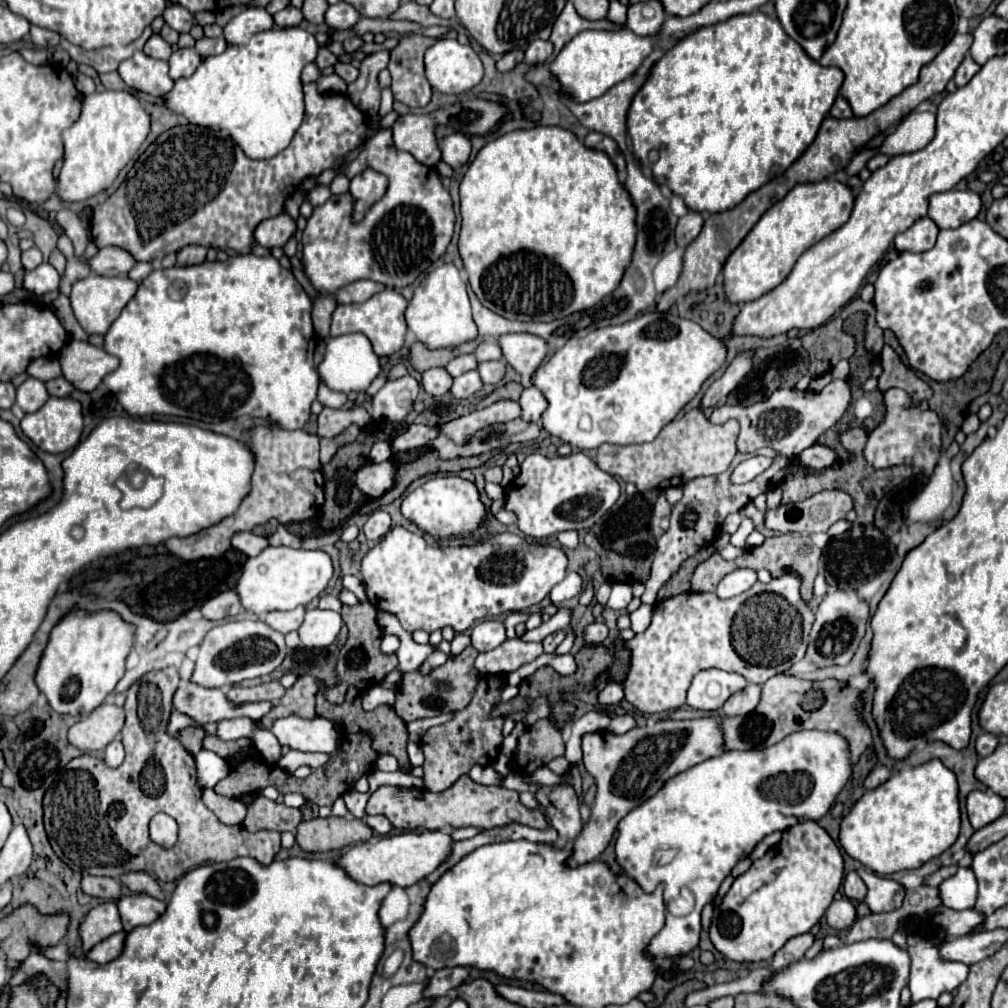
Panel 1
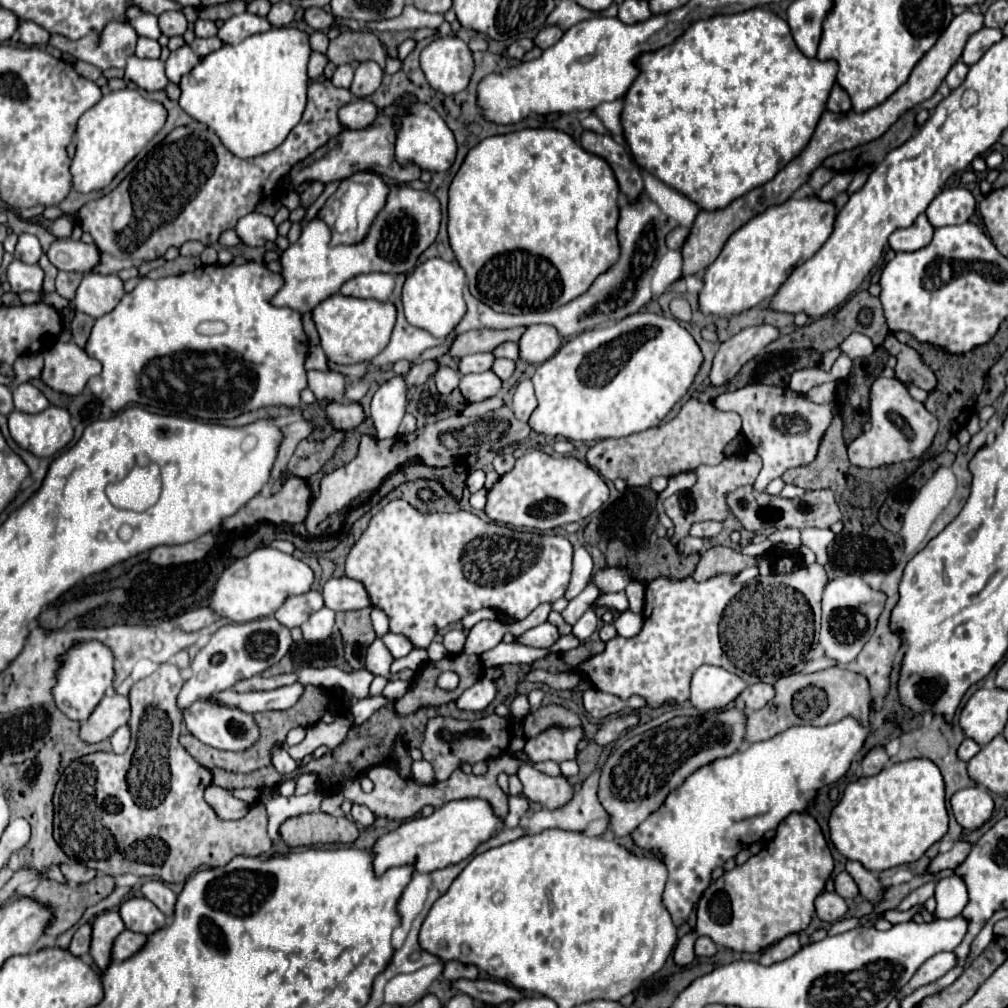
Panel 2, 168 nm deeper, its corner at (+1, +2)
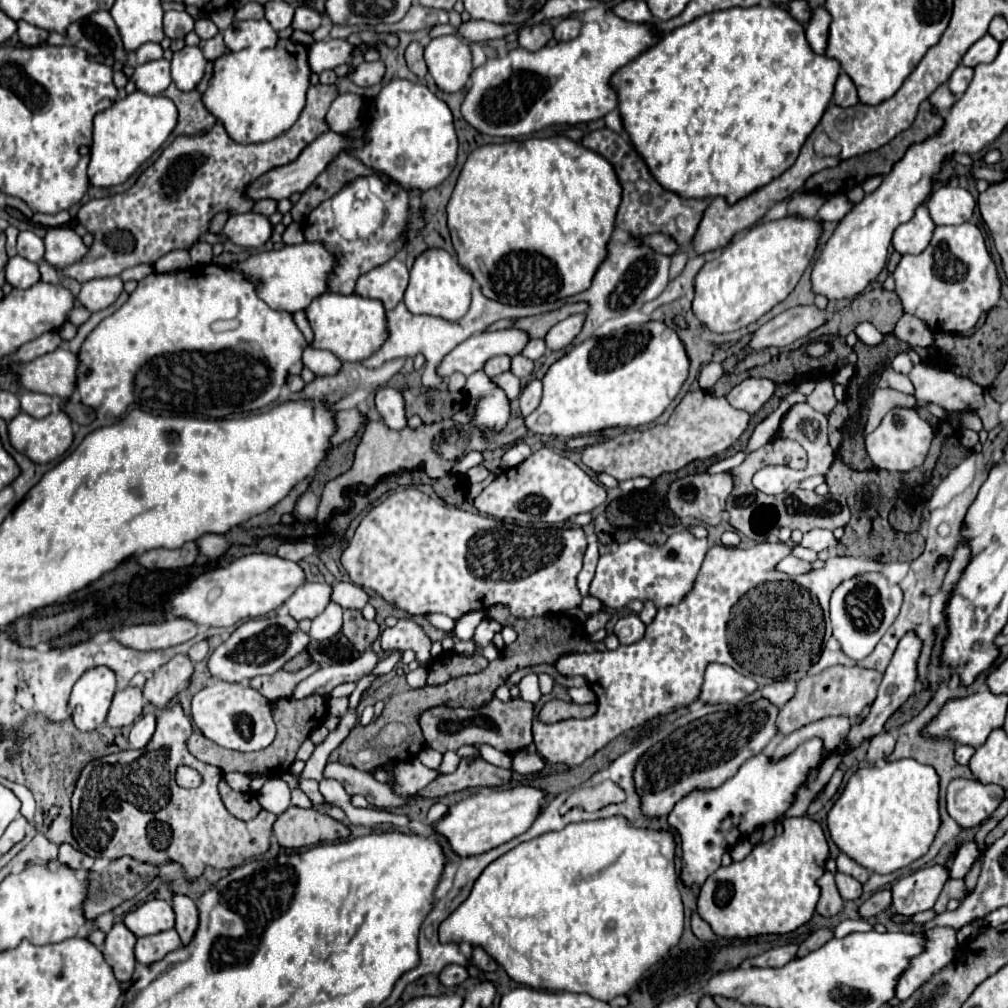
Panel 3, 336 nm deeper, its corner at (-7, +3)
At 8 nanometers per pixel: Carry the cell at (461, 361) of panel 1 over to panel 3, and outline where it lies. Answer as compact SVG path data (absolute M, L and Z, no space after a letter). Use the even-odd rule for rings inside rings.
M499 355L499 357L489 359L483 371L485 371L489 377L495 377L495 375L499 375L499 373L509 371L509 367L511 367L511 357L507 357L507 355Z

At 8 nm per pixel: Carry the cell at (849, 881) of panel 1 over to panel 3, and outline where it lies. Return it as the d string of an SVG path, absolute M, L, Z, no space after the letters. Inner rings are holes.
M837 873L835 883L837 883L837 889L843 899L859 899L861 883L857 879L853 879L851 875L845 875L845 873Z

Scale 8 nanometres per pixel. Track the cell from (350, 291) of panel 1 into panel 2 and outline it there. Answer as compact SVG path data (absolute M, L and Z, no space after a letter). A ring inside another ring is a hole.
M359 274L351 280L347 280L341 286L343 296L355 296L355 298L375 298L381 302L387 302L391 298L395 286L395 278L391 274Z

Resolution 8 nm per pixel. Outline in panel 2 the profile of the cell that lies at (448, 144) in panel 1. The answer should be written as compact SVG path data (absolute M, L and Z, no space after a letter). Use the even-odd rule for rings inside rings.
M413 102L407 106L407 116L397 118L397 122L403 122L403 130L399 130L395 144L395 156L401 164L415 162L423 170L431 170L431 172L445 172L447 168L451 168L457 156L457 142L449 126L433 108L421 102Z

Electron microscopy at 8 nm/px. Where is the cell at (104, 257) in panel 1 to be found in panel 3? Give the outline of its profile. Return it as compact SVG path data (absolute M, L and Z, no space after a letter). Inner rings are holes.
M69 227L49 229L43 241L45 241L45 259L57 269L79 261L87 253L87 247L81 241L81 237Z

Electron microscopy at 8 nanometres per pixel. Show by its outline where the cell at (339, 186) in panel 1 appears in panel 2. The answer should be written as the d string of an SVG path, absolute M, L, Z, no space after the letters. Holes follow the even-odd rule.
M377 116L375 122L369 128L363 130L349 130L345 128L339 136L331 138L325 146L321 146L317 152L313 152L311 156L307 156L305 160L301 160L285 178L283 186L285 188L297 188L303 180L307 182L337 182L337 180L345 180L349 176L353 176L355 172L361 170L369 170L369 172L377 172L385 178L391 180L391 184L405 184L405 182L413 182L421 176L421 168L417 168L417 164L397 164L397 158L393 156L393 144L397 140L397 122L393 116Z

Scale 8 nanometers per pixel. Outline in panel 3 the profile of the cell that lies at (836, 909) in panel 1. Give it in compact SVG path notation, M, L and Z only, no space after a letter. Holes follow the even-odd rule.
M825 871L823 877L819 879L819 887L821 887L821 897L815 911L823 917L837 915L843 909L843 899L835 887L835 875L831 871Z

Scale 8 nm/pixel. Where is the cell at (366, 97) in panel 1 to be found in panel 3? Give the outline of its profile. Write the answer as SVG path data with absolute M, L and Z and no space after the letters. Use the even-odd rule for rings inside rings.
M375 61L375 63L359 63L355 67L353 73L349 73L349 79L355 83L355 85L361 85L361 87L367 87L367 85L375 85L383 79L385 75L385 65L383 61Z

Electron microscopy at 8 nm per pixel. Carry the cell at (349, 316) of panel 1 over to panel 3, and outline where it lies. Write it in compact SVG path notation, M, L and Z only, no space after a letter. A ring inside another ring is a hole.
M323 293L305 309L307 321L313 329L313 347L327 349L341 361L363 361L373 355L387 339L387 317L381 301L361 299L361 295Z

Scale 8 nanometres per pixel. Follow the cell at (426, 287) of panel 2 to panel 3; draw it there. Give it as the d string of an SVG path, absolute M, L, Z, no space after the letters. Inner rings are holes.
M427 249L415 259L411 267L411 279L403 303L415 315L435 315L447 321L457 321L469 309L471 285L473 277L445 249Z

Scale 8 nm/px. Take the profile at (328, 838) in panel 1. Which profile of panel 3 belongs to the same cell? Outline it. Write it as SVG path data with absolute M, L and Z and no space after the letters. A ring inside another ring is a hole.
M289 807L281 813L273 825L273 835L277 843L285 849L311 847L323 841L337 841L349 837L349 829L331 819L329 815L317 809L301 809Z

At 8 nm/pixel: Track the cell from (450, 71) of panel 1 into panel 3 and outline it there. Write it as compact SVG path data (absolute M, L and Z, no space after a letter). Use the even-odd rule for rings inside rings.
M443 35L429 41L425 47L425 63L437 87L447 93L461 91L473 69L471 49L455 35Z

